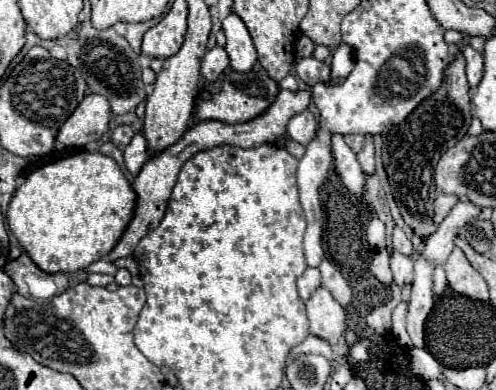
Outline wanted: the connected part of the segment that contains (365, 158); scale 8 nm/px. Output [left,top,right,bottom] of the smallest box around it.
[357,137,375,173]

